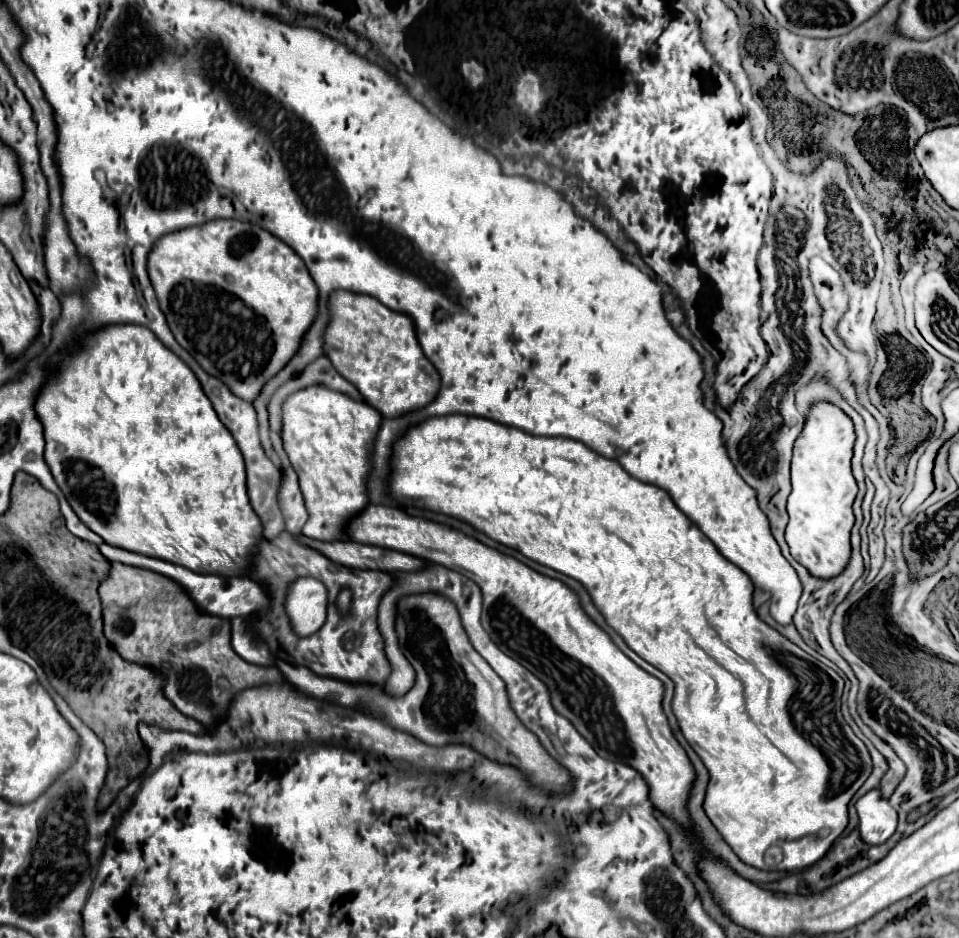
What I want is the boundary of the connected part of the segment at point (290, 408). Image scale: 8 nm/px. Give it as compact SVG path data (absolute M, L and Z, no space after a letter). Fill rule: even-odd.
M308 386L290 394L282 404L282 446L298 474L300 490L308 508L308 522L302 530L304 536L316 540L346 540L344 528L348 520L368 504L366 476L370 472L368 454L374 444L382 416L366 402L356 402L346 394L328 390L326 386Z

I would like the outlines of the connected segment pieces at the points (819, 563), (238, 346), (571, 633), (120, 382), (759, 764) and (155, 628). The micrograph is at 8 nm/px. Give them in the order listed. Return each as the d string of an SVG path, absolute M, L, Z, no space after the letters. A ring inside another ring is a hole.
M814 402L810 406L804 428L794 442L786 542L794 560L818 578L840 574L850 558L850 528L854 524L852 502L858 492L850 468L854 442L854 422L844 410L830 402Z
M212 220L212 222L204 222L200 226L190 226L184 230L176 230L172 234L164 234L164 238L158 238L148 254L148 276L150 282L156 290L156 298L160 302L160 310L164 310L166 322L176 338L176 342L180 342L180 346L184 350L188 350L192 354L192 358L196 358L196 362L210 374L216 376L218 380L222 380L238 398L252 402L260 388L264 386L264 382L274 376L292 356L294 352L300 348L302 342L302 334L308 330L308 326L312 324L314 316L316 316L316 308L318 308L318 288L312 282L302 258L290 248L286 246L280 238L276 238L274 234L270 234L268 230L264 230L262 226L256 224L248 224L248 222L240 222L240 220Z
M368 504L368 510L364 510L364 514L352 518L352 526L348 526L348 530L352 530L352 542L404 552L414 558L422 558L426 562L446 566L474 580L482 590L482 626L492 638L492 642L504 654L516 658L516 662L520 662L524 668L528 668L532 674L536 674L536 678L540 678L548 686L552 696L552 706L556 708L556 712L568 718L574 724L574 728L592 744L592 748L602 758L634 766L648 782L650 800L654 802L654 806L660 812L674 818L682 828L692 832L690 830L692 824L686 812L686 800L694 782L694 768L684 748L674 738L668 720L662 712L662 694L664 694L662 682L650 676L640 666L636 666L626 654L620 652L620 648L610 640L608 634L604 634L602 628L594 626L594 622L588 616L584 616L584 610L580 608L576 594L566 584L542 576L532 568L528 568L526 564L518 562L516 558L492 550L458 530L452 530L444 524L436 524L424 518L408 516L402 508L394 508L394 506Z
M104 326L104 330L94 330L92 334L84 334L84 338L78 338L76 340L76 350L64 350L64 354L54 354L48 362L48 368L52 370L52 374L48 374L48 382L44 382L44 388L40 388L40 394L36 396L36 418L40 418L42 422L42 428L44 428L44 440L46 440L46 448L44 448L44 460L56 480L56 484L60 486L60 490L64 492L68 504L72 506L72 510L76 512L76 516L92 530L96 532L98 536L104 538L104 542L112 544L112 546L120 546L120 548L126 548L126 550L132 550L132 552L140 552L140 554L146 554L146 556L152 556L152 558L160 558L160 560L168 560L172 564L182 564L194 572L202 572L202 574L222 574L222 576L244 576L246 568L248 568L248 562L252 558L252 550L256 550L256 540L262 536L262 526L260 526L260 518L256 518L250 502L248 502L248 494L246 494L246 478L244 478L244 460L242 460L242 454L232 438L232 434L228 434L226 426L218 420L210 400L206 398L206 394L202 392L202 386L200 382L196 382L196 376L192 374L192 370L188 370L188 366L184 362L180 362L180 358L176 358L176 354L172 354L148 328L144 326Z
M464 414L432 416L416 426L410 426L400 436L400 440L396 438L396 446L392 446L390 458L392 470L388 474L388 496L392 500L396 500L402 506L416 506L428 512L458 518L476 528L478 532L484 532L488 538L518 550L526 558L578 580L588 590L594 606L602 612L606 624L614 632L618 632L640 658L644 658L646 662L670 676L670 680L676 684L672 712L678 720L684 738L690 742L690 746L696 750L696 754L702 758L704 766L710 772L704 810L716 826L716 830L722 834L722 838L728 842L728 846L742 862L765 871L792 872L816 864L830 850L834 840L846 830L846 806L850 798L872 772L872 760L864 742L856 738L856 734L840 714L840 696L844 680L832 668L824 666L822 662L800 650L796 644L786 640L782 634L778 634L774 628L770 628L758 618L756 610L752 608L752 580L738 566L728 562L716 550L716 546L684 514L680 514L680 510L676 510L672 498L664 490L632 478L616 460L604 458L588 450L578 440L532 436L528 432L492 422L488 418Z
M112 562L108 578L98 588L102 600L102 618L104 618L104 636L108 644L126 660L144 664L148 668L160 670L164 674L164 696L186 716L196 722L214 728L220 718L226 716L228 706L234 698L234 692L240 692L250 686L260 684L278 684L284 682L278 668L262 668L244 662L230 646L230 620L202 614L196 604L188 598L184 588L174 580L136 566Z

